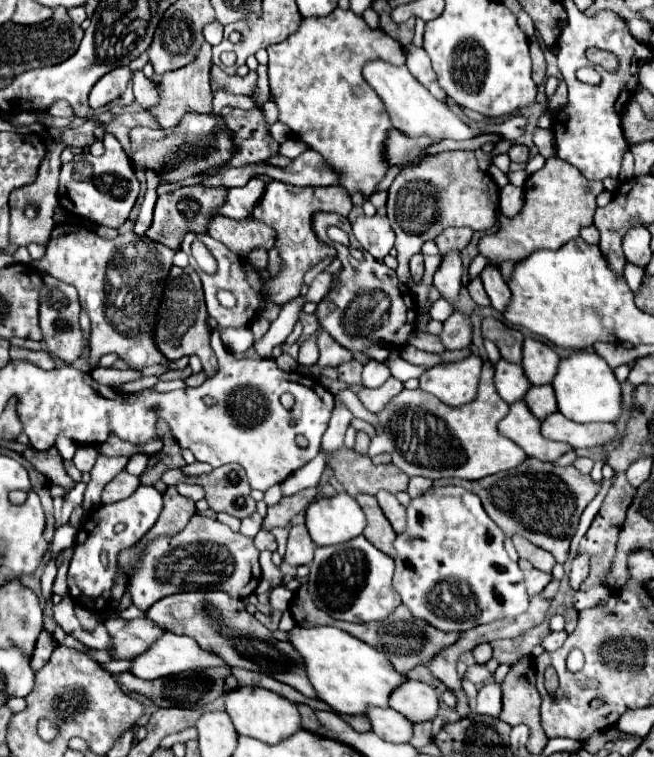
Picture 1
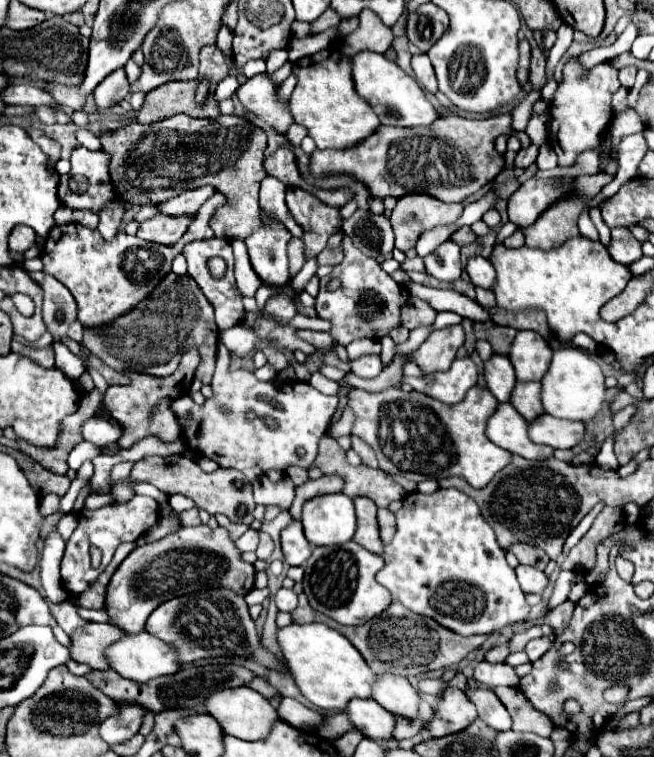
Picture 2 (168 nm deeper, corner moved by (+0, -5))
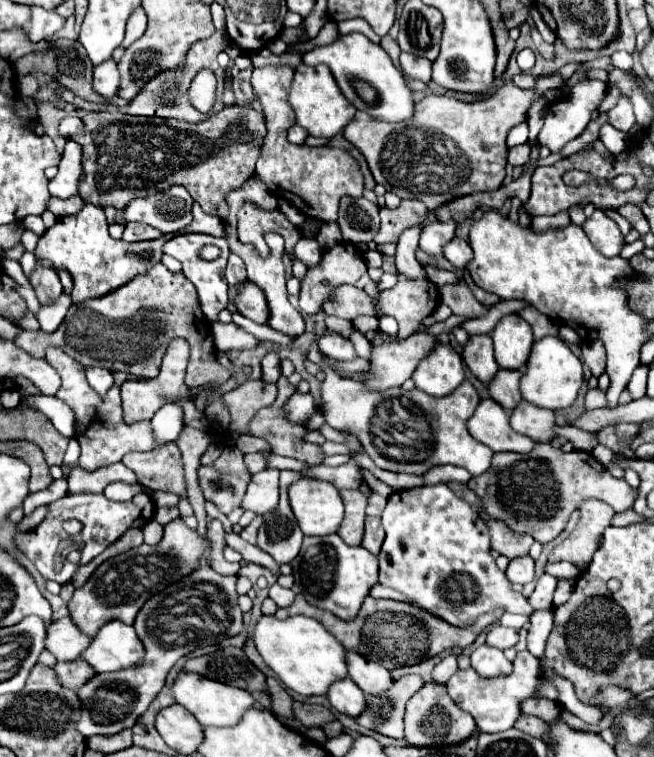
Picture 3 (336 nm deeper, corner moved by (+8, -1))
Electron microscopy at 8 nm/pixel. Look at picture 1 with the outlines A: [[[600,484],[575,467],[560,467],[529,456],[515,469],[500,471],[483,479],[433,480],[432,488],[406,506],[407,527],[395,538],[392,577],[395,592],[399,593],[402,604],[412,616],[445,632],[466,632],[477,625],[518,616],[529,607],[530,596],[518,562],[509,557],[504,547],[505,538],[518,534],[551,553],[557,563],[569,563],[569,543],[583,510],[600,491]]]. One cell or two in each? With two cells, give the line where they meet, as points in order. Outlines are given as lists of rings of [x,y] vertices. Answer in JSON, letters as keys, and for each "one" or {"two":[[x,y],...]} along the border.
{"A":{"two":[[432,488],[443,485],[457,485],[470,490],[480,500],[486,514],[506,536]]}}

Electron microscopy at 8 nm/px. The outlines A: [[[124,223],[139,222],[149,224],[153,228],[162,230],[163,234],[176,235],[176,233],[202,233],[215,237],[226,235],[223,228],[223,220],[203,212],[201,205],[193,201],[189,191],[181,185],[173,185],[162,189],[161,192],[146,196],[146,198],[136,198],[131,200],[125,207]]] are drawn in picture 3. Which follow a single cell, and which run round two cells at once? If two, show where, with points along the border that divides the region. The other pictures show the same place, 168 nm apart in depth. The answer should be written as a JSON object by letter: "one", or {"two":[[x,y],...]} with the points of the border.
{"A":{"two":[[194,201],[191,204],[191,221],[185,227],[185,231]]}}

